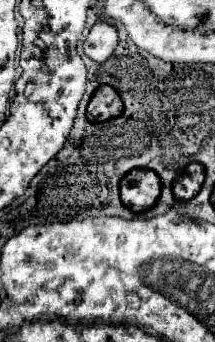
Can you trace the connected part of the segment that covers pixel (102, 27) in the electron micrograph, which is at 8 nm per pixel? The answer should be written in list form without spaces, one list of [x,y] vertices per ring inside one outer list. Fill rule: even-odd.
[[[96,22],[92,26],[86,42],[84,42],[84,52],[94,62],[102,64],[112,56],[116,46],[118,46],[116,28],[112,24],[108,24],[108,22]]]

